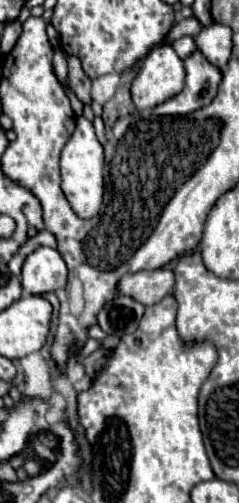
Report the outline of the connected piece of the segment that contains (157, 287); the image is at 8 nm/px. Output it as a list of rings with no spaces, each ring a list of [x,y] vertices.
[[[155,269],[155,271],[139,271],[121,277],[117,283],[117,291],[127,295],[143,305],[159,303],[169,291],[173,291],[175,275],[169,269]]]

